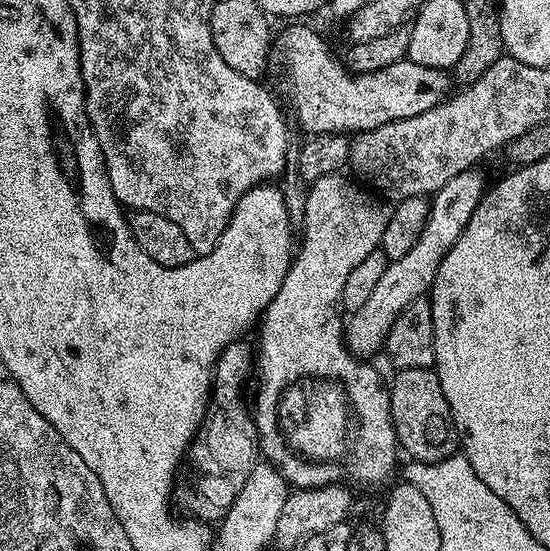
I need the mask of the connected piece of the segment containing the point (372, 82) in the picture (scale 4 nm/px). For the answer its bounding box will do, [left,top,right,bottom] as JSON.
[277,22,453,134]

